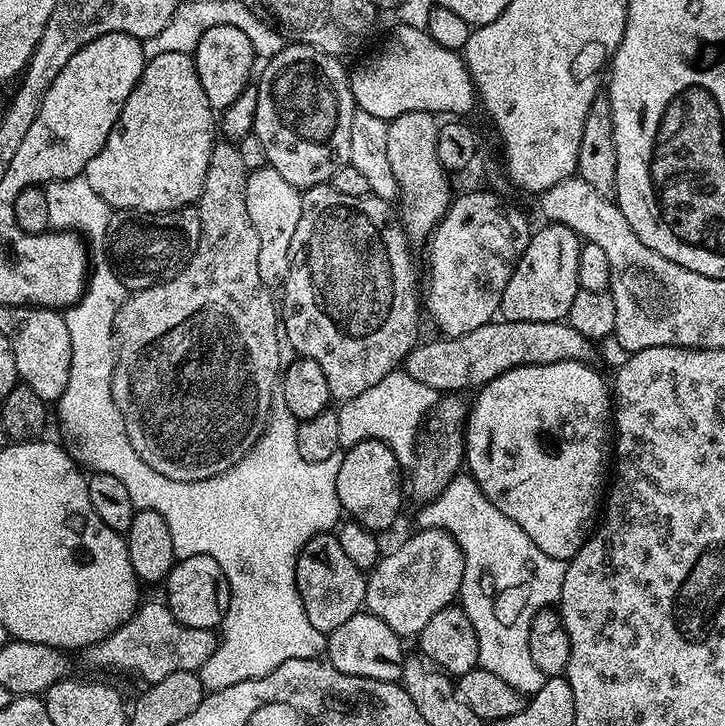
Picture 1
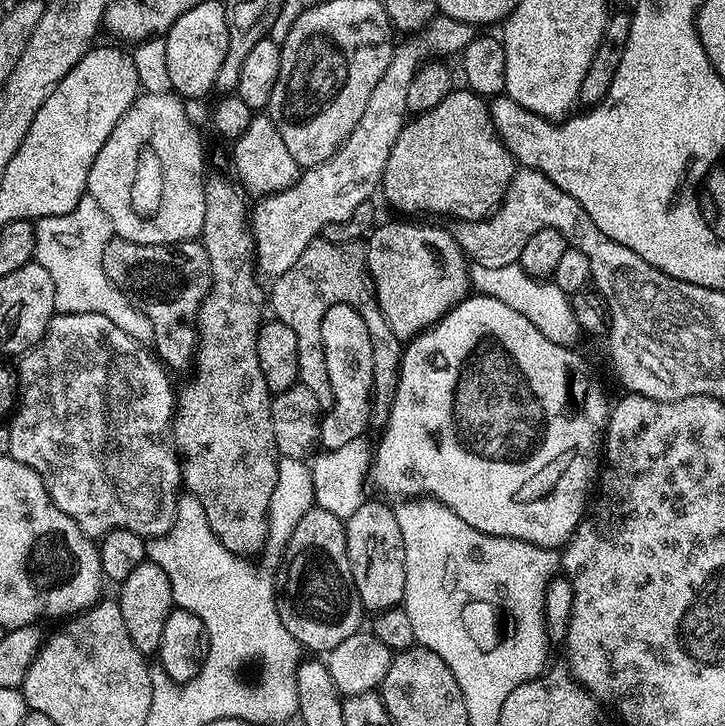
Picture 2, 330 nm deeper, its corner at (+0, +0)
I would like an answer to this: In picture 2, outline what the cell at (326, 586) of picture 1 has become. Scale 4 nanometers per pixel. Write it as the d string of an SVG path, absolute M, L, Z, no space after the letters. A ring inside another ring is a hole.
M313 506L309 512L302 514L302 522L298 522L298 526L294 526L294 534L290 534L290 542L284 547L282 559L284 565L280 568L280 580L278 576L278 587L276 588L276 605L278 606L278 614L282 618L282 626L286 626L286 630L290 630L290 634L294 634L294 638L299 642L301 649L310 651L312 654L327 654L334 650L334 646L338 646L338 642L346 642L346 638L353 636L355 632L361 631L362 624L360 619L366 616L364 607L360 605L358 598L358 590L354 586L354 578L350 570L350 558L346 554L346 534L344 533L345 521L339 520L334 514L330 514L330 510L322 510Z

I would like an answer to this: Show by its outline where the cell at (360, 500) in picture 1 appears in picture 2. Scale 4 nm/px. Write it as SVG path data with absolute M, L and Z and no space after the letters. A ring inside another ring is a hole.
M376 502L355 505L349 511L344 533L354 586L365 613L381 614L401 607L406 590L406 550L399 515Z

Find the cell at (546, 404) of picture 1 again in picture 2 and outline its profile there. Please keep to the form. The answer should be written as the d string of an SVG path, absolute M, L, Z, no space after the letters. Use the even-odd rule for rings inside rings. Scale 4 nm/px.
M479 294L469 295L467 298L455 304L444 317L437 320L430 328L424 329L418 335L412 337L403 345L400 354L400 377L398 378L398 388L394 394L394 402L392 409L388 415L387 424L383 425L382 432L384 437L380 440L380 445L376 448L376 461L372 464L372 480L376 483L376 488L380 492L385 492L388 496L410 496L406 498L431 498L439 504L445 504L450 510L454 510L454 514L458 514L458 518L462 518L462 522L470 522L470 526L474 526L474 530L485 532L491 536L505 536L506 538L514 538L515 540L525 540L534 546L542 546L543 548L559 549L572 539L572 533L576 531L581 520L586 515L586 509L590 504L590 496L588 500L588 491L593 491L594 481L598 476L598 469L601 467L602 452L602 433L605 431L608 423L608 413L610 411L609 401L604 401L604 396L600 393L600 388L584 373L584 368L580 365L578 357L572 353L571 347L563 344L555 344L550 342L550 338L546 338L546 334L542 334L542 330L538 330L538 326L534 326L527 318L522 318L522 314L518 314L518 310L510 310L510 306L506 306L506 302L498 302L498 298L490 298Z

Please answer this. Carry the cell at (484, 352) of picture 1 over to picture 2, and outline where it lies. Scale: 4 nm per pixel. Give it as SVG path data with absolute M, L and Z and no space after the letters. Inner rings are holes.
M342 304L330 306L330 310L322 314L320 337L324 347L326 374L330 378L332 407L320 417L319 447L333 452L338 450L338 446L357 443L361 439L364 427L370 424L374 378L372 339L366 322L362 322L362 318L355 312L346 311Z

